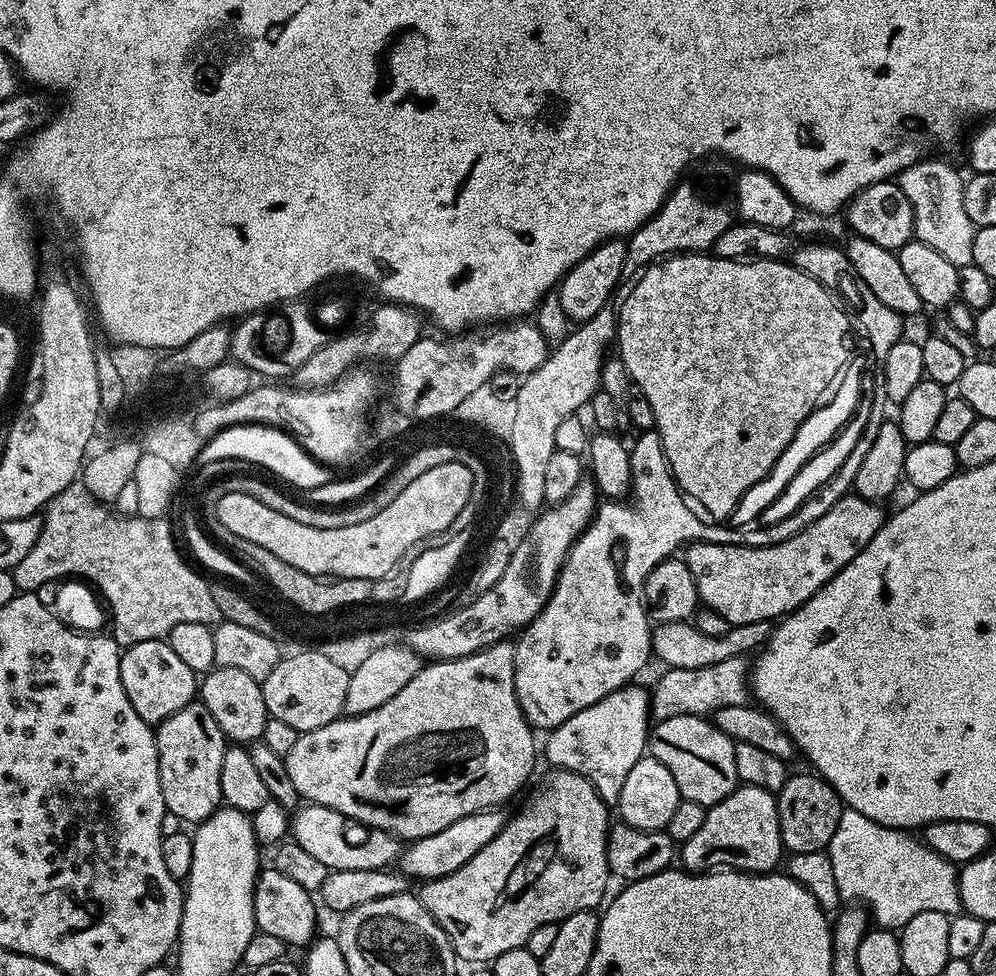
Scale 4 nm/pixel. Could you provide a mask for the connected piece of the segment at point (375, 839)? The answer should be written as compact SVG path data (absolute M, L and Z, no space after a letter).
M308 802L291 813L290 836L295 844L302 846L302 850L308 851L313 858L318 858L322 866L326 866L333 872L370 870L368 864L376 864L380 868L380 860L387 860L389 864L392 864L399 857L402 848L397 837L376 830L368 834L372 836L366 837L361 844L351 844L347 834L344 833L344 824L346 825L346 818L338 810Z

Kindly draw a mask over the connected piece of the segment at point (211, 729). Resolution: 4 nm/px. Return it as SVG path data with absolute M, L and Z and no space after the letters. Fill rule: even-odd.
M199 702L187 704L164 719L155 734L165 809L190 824L212 816L223 801L220 776L222 758L228 747L224 731L214 722L214 714Z

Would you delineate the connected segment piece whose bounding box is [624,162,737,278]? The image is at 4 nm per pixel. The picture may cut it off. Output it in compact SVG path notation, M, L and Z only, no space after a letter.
M728 162L720 163L724 164L706 169L701 176L692 176L689 180L681 179L664 200L664 205L641 228L637 228L627 237L625 277L635 277L649 264L670 256L707 253L712 244L718 242L718 237L737 219L733 165Z

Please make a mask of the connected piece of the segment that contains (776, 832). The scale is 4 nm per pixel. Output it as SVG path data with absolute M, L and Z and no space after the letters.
M740 784L722 802L708 809L706 822L702 822L694 834L679 849L678 860L685 869L693 874L703 874L713 870L735 870L738 872L751 872L753 874L768 874L780 864L780 855L785 855L786 849L782 842L782 834L778 826L778 810L776 798L773 793L762 790L758 786Z

